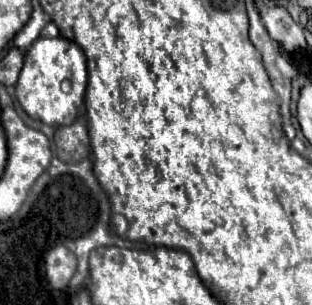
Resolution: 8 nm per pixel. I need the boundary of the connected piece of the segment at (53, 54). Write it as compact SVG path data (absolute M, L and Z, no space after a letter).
M60 35L52 39L38 37L24 55L24 67L16 83L16 99L34 119L54 127L70 125L84 105L86 83L86 55L74 41L66 41Z

